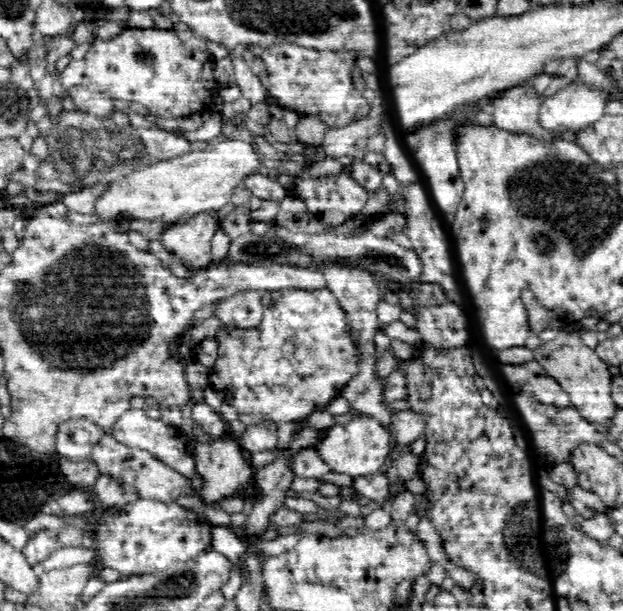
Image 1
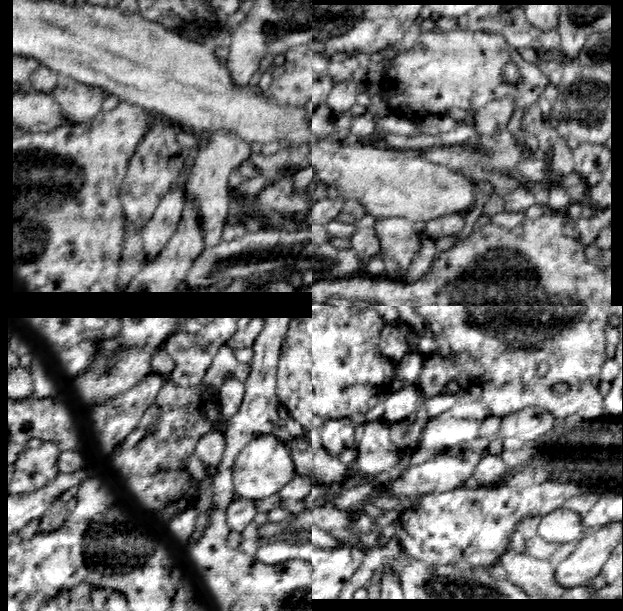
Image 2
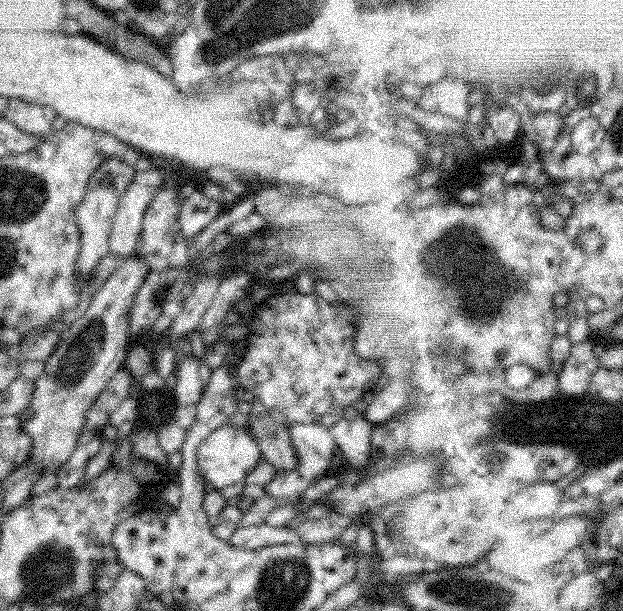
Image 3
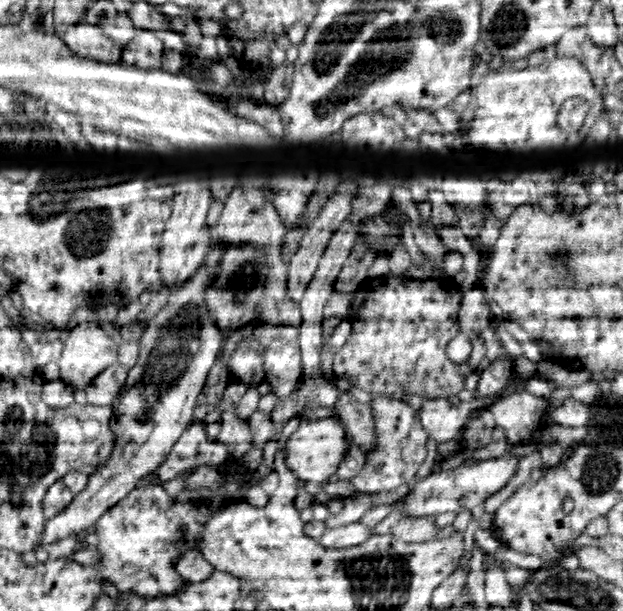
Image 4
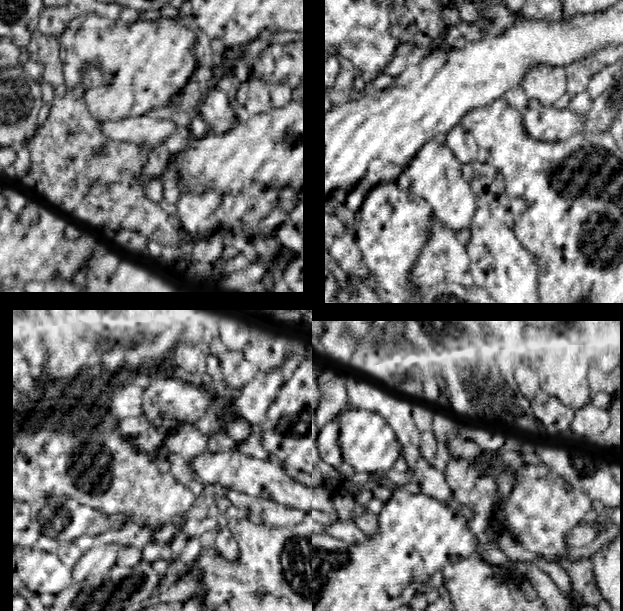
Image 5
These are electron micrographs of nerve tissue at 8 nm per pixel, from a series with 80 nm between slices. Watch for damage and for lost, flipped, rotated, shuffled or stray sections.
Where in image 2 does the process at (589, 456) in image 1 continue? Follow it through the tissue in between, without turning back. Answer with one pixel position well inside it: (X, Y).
(37, 468)

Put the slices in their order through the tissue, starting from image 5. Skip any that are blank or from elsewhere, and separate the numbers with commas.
5, 4, 3, 2, 1

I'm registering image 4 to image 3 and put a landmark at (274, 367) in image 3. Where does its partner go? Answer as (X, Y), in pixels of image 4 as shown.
(371, 353)

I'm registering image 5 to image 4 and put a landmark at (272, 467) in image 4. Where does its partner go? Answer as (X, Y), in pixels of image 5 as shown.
(403, 458)

